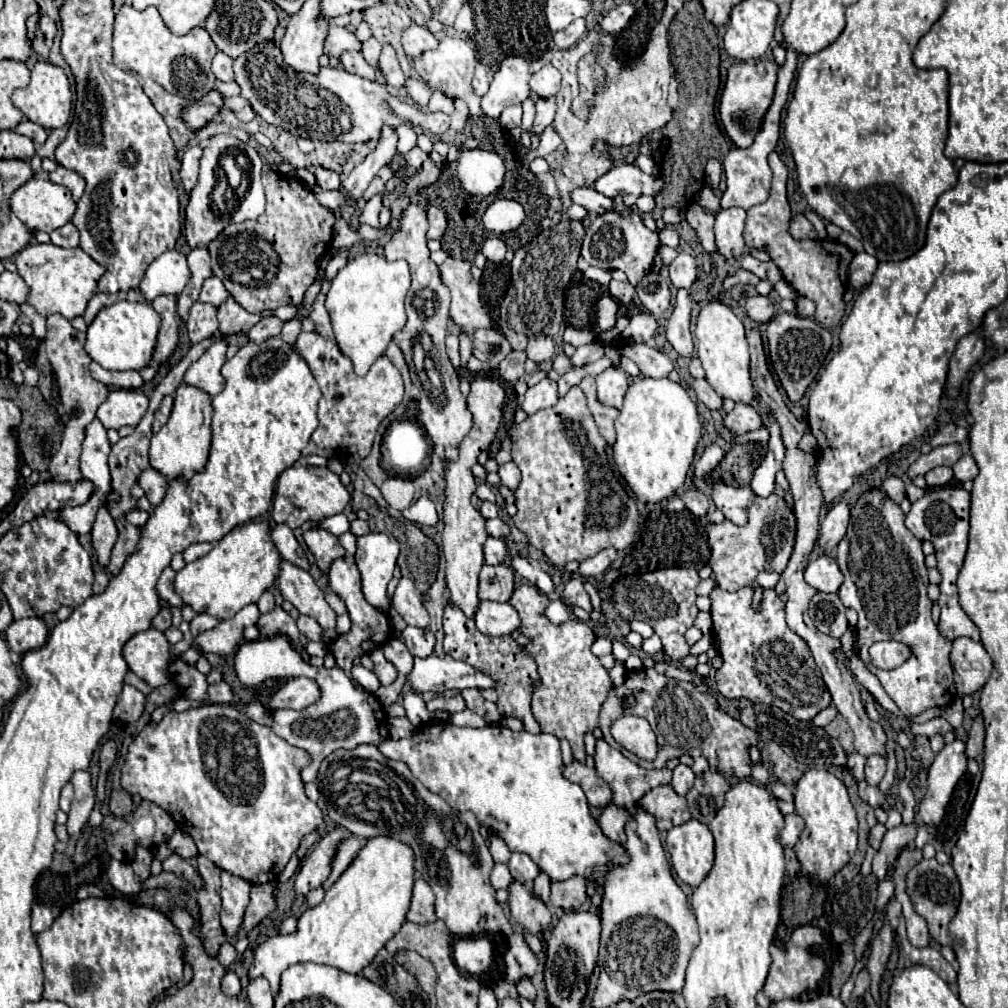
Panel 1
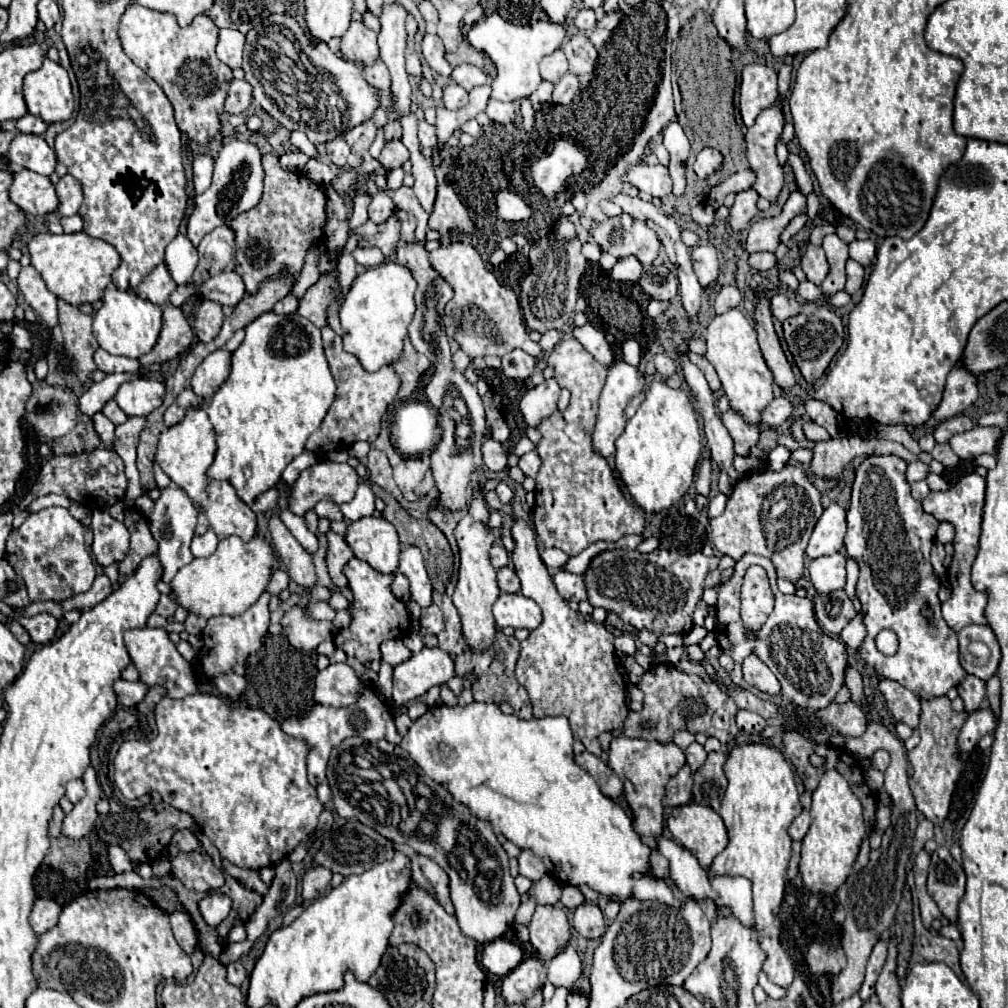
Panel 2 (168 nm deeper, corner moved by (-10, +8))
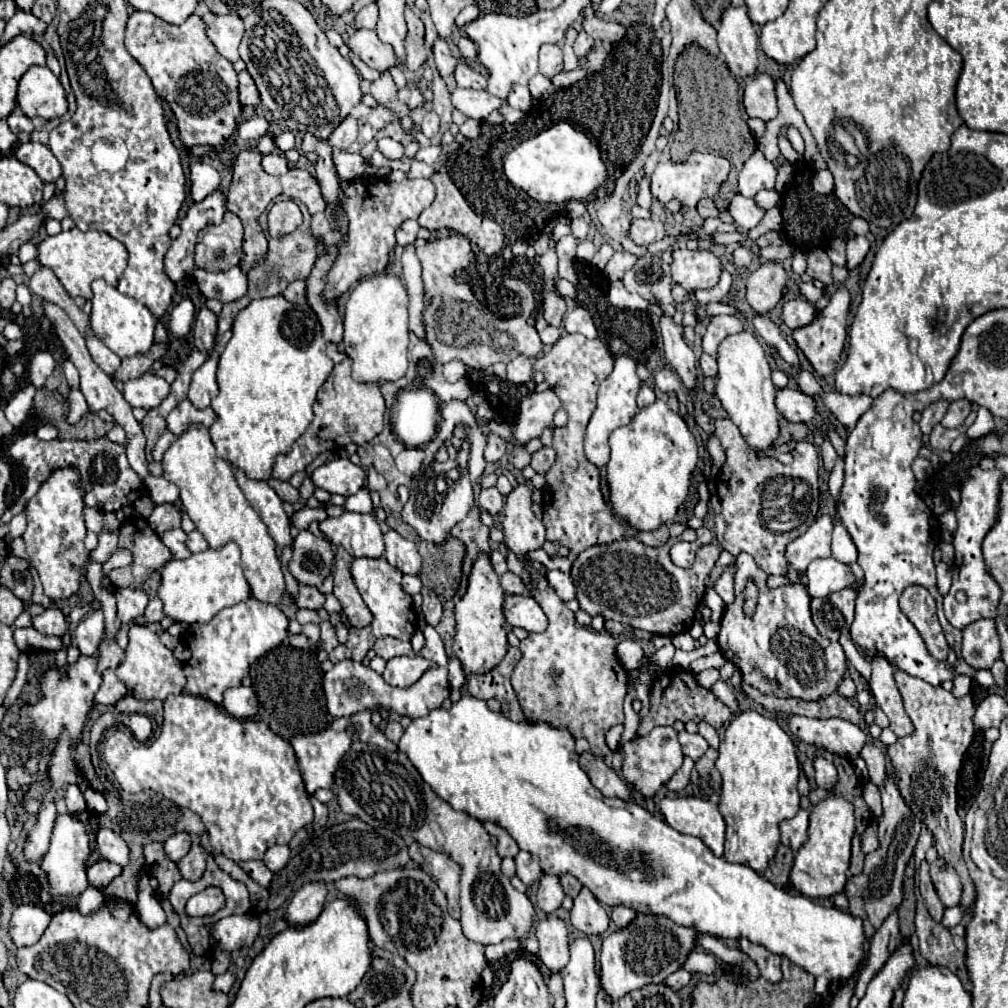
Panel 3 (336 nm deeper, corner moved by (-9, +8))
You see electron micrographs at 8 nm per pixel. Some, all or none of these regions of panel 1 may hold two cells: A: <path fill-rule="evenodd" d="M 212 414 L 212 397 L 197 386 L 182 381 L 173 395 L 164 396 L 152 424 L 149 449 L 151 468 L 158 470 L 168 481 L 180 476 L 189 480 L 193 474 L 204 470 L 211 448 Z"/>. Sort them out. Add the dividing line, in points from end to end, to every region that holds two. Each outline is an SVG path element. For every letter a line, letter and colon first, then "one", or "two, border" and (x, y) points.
A: two, border (173, 395), (168, 419), (158, 431), (153, 433)

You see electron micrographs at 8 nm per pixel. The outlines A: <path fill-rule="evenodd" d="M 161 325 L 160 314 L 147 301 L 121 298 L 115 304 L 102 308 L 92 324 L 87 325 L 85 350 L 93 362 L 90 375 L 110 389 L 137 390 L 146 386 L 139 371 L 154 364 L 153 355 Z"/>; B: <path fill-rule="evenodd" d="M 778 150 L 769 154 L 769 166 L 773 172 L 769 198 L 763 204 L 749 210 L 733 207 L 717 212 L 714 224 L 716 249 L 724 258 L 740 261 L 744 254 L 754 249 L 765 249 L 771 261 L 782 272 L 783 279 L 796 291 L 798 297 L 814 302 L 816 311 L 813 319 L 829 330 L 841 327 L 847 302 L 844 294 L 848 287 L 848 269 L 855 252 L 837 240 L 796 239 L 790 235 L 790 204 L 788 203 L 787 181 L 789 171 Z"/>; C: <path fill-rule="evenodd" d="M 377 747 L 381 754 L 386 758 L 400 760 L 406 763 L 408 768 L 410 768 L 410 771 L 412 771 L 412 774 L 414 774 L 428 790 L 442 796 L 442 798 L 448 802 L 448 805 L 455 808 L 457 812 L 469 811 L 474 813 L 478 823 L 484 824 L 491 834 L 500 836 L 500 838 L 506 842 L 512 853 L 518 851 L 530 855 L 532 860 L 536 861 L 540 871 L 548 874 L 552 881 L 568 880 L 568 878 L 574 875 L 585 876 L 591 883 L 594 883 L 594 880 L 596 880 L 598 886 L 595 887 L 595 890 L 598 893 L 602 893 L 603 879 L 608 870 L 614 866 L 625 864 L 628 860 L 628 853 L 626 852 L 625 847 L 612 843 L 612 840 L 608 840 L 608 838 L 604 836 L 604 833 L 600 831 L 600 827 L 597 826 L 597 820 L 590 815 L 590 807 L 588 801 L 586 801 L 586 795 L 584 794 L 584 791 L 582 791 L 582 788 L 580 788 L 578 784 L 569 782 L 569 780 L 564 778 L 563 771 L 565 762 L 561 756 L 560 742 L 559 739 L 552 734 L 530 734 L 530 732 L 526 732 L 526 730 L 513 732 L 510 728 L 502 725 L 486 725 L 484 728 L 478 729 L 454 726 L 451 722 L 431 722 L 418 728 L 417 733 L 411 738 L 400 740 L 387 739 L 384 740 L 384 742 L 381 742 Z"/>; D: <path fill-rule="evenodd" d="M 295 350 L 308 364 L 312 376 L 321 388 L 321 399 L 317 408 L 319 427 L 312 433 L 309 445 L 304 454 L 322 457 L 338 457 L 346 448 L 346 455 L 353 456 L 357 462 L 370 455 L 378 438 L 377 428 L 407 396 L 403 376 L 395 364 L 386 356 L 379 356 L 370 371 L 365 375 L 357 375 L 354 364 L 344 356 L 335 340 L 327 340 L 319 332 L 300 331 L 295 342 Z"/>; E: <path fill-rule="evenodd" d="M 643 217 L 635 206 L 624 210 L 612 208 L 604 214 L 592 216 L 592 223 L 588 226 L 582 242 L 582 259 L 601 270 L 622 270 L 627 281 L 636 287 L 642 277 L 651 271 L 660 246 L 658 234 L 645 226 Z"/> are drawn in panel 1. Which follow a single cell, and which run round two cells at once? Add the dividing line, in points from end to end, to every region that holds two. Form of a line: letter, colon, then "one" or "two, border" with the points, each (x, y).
A: two, border (93, 362), (95, 361), (103, 367), (112, 370), (136, 369), (138, 371)
B: two, border (747, 211), (742, 236), (748, 251)
C: one
D: one
E: one

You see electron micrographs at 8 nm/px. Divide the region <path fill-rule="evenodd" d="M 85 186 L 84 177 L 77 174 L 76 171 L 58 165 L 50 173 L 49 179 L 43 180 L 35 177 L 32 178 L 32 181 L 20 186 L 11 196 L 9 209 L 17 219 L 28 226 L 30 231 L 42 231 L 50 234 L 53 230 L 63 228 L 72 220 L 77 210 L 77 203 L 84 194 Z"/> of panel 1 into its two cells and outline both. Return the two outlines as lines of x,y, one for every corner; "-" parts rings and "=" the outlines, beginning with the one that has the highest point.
58,165
53,172
50,173
50,178
55,184
60,184
71,190
73,200
76,203
80,201
85,191
86,181
84,177
77,174
76,171
64,168
64,166
=
32,178
32,181
20,186
11,196
9,209
21,222
28,226
32,232
42,231
50,234
53,230
63,228
74,217
77,203
73,200
71,190
50,179

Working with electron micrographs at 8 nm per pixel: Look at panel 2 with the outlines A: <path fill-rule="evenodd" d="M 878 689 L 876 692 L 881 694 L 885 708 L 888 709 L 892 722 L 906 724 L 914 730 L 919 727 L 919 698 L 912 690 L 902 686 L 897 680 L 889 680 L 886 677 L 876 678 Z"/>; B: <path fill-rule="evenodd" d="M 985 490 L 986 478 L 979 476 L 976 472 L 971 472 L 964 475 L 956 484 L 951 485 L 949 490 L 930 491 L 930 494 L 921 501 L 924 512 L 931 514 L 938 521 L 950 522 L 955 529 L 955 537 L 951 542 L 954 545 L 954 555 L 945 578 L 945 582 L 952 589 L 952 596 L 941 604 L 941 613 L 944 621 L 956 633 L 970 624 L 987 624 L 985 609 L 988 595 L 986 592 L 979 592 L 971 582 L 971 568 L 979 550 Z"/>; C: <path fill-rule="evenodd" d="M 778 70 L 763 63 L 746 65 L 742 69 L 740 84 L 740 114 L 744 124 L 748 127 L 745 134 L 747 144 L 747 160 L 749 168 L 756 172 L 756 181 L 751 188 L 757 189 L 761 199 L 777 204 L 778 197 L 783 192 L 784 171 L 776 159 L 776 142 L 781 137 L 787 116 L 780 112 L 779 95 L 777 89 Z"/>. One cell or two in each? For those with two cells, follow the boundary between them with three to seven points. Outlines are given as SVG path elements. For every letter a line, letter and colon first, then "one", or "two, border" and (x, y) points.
A: one
B: one
C: two, border (777, 104), (766, 107), (757, 116), (749, 129)

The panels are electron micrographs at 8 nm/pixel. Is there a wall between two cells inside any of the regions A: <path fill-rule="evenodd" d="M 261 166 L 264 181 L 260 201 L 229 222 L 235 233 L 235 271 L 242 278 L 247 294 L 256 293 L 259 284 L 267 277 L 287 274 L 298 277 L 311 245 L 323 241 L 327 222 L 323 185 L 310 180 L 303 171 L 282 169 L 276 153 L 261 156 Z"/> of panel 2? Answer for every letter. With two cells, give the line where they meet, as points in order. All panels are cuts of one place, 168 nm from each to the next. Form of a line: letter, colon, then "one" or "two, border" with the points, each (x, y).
A: one

